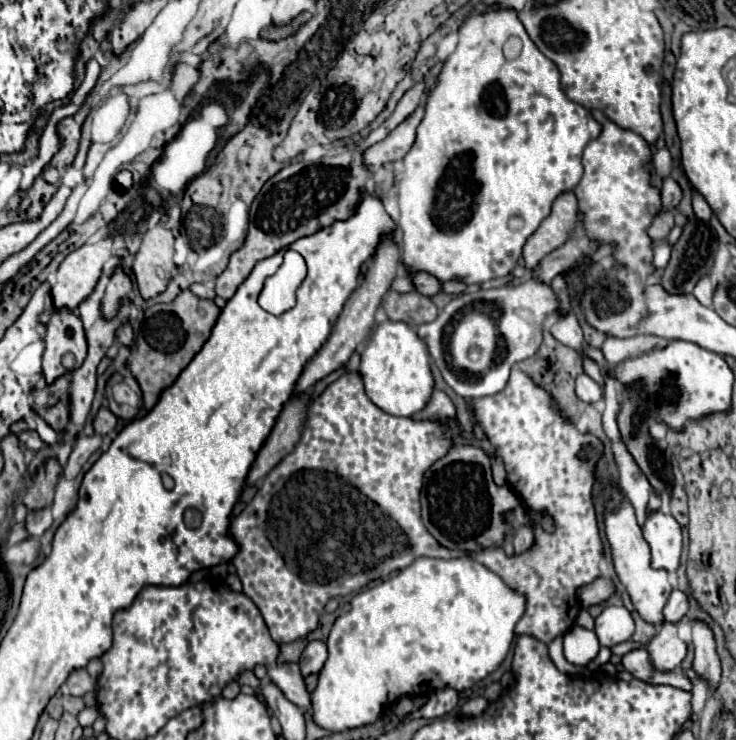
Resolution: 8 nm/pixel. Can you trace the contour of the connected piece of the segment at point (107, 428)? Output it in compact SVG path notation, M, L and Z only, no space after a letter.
M100 408L98 414L94 416L94 422L92 422L94 430L98 434L114 434L114 426L116 426L116 416L108 410L108 408Z

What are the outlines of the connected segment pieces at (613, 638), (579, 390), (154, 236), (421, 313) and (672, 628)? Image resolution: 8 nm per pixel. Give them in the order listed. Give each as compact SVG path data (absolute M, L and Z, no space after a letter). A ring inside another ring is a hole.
M606 606L594 622L600 644L608 648L630 640L630 636L634 634L634 620L624 606Z
M580 374L576 378L576 396L582 400L582 402L598 402L602 400L604 396L604 390L586 374Z
M158 222L152 230L144 232L144 240L140 244L138 254L134 256L134 276L140 288L142 298L152 298L166 290L168 278L174 270L174 236L172 232ZM158 268L166 274L166 278L158 276Z
M388 290L382 306L390 320L400 320L410 326L420 326L426 322L432 322L438 314L438 308L428 296L422 296L418 292L400 294L394 290Z
M664 622L660 632L646 644L654 670L672 672L686 656L686 644L676 636L676 624Z

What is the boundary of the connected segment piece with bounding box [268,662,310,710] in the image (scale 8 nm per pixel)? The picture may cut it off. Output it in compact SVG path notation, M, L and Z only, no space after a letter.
M290 662L290 664L278 664L268 668L268 680L276 684L282 690L282 694L298 708L306 710L310 706L310 692L304 686L304 678L300 674L298 664Z

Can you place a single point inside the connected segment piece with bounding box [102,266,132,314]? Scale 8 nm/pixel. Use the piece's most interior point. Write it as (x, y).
(118, 288)

